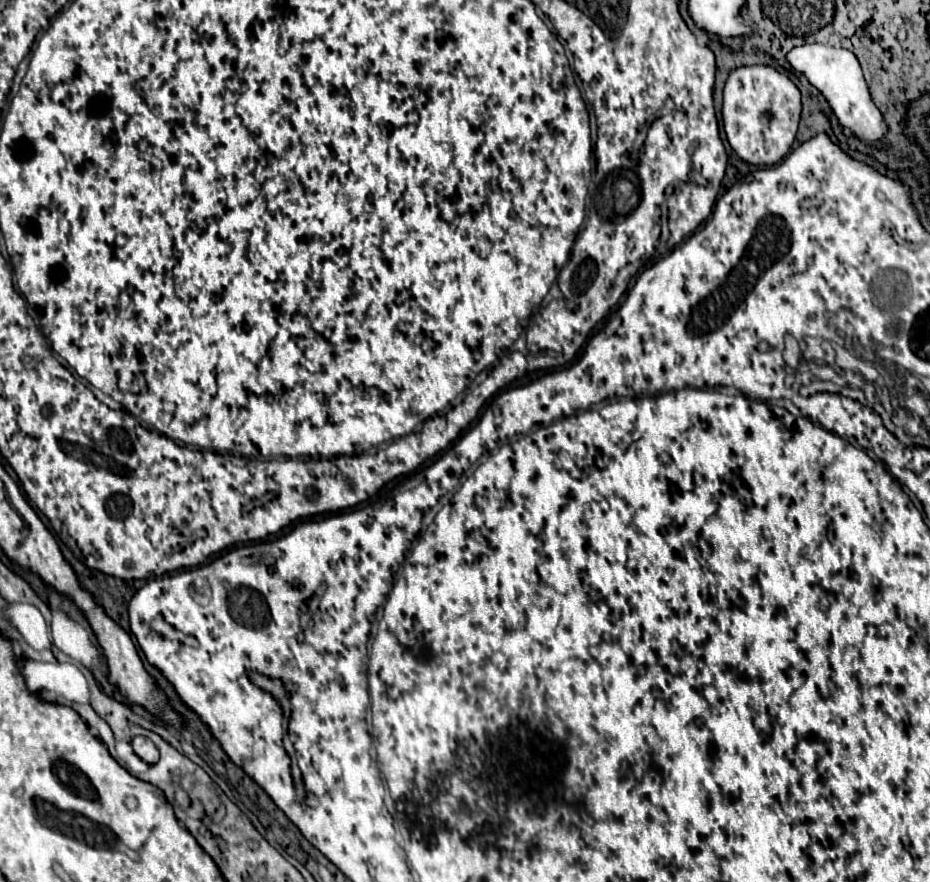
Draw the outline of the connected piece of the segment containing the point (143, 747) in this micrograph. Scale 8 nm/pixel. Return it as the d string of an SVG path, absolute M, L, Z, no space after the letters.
M135 736L131 740L131 746L135 750L135 754L145 760L147 764L155 764L159 760L159 750L155 748L155 744L149 740L149 738L143 738L143 736Z

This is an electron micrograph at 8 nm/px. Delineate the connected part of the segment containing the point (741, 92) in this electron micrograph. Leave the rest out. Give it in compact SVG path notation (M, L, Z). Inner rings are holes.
M745 66L729 74L723 88L721 114L727 140L735 154L753 166L773 166L791 150L791 144L796 139L801 116L801 94L797 86L775 68Z

